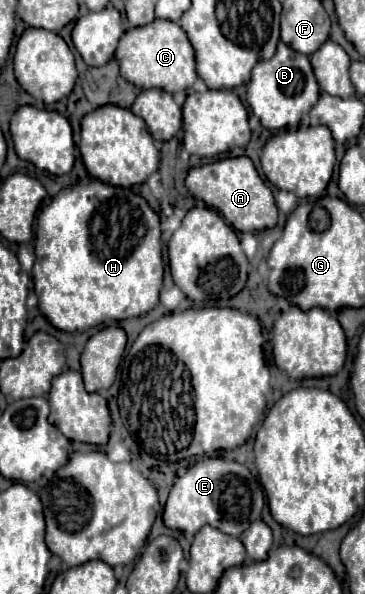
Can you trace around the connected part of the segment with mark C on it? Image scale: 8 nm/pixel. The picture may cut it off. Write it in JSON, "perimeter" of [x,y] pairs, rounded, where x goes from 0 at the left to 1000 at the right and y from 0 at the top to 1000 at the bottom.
{"perimeter":[[[422,34],[416,40],[356,47],[329,64],[318,81],[318,101],[329,108],[329,128],[378,148],[438,148],[466,158],[515,152],[542,125],[532,111],[532,81],[510,54],[466,34]]]}

